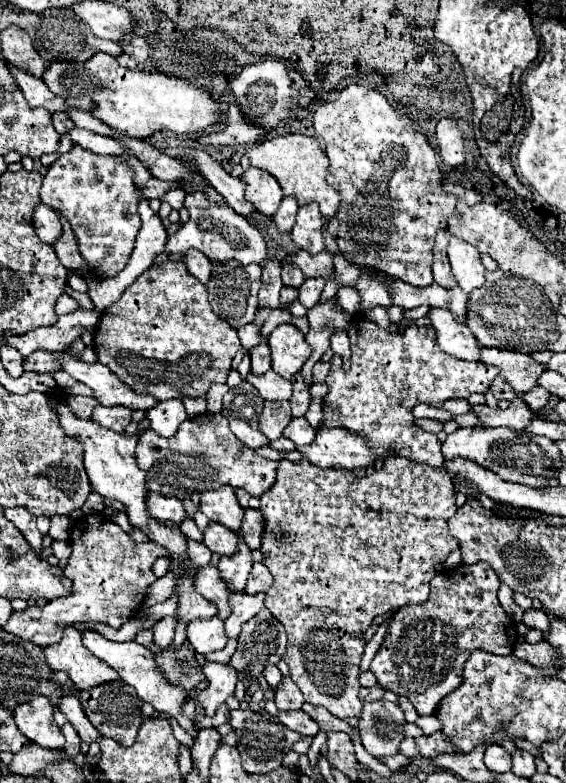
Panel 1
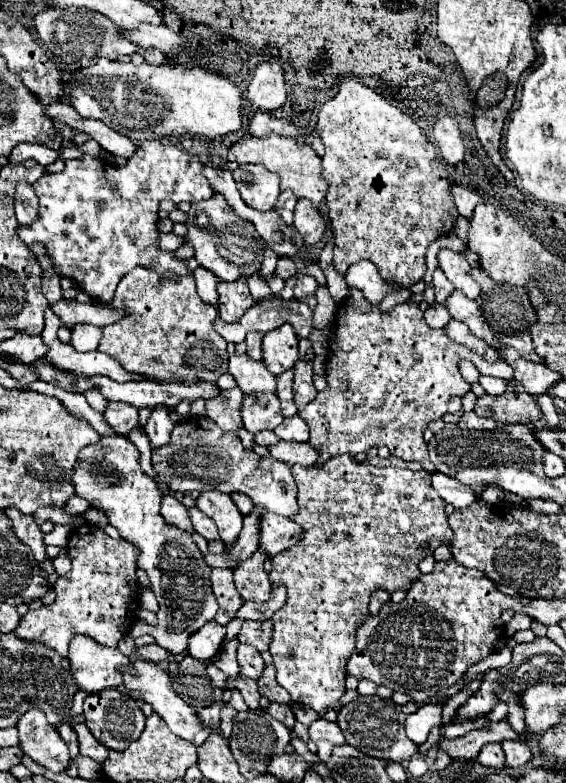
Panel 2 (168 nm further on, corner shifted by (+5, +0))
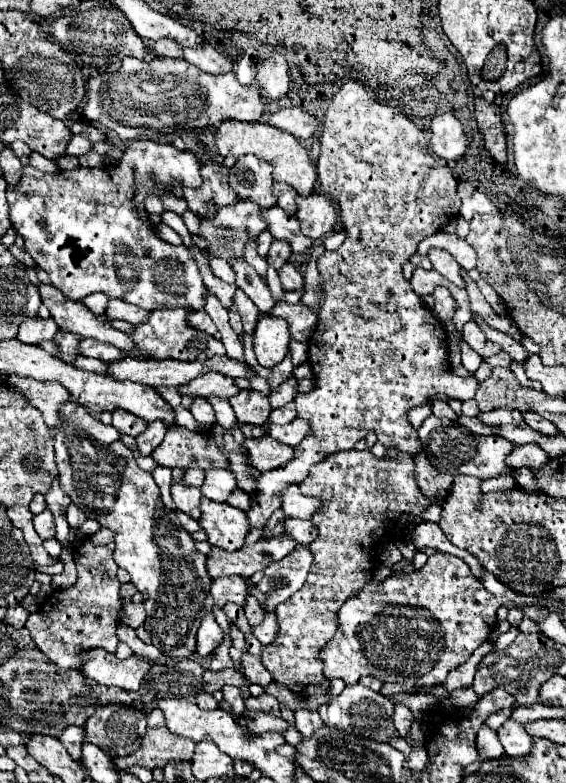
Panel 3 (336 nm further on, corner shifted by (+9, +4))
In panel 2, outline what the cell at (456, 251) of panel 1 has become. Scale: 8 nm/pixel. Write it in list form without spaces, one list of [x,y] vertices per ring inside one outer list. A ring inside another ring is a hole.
[[[440,249],[438,263],[440,263],[440,269],[444,271],[444,275],[448,277],[448,281],[458,291],[462,291],[468,299],[476,299],[480,295],[480,285],[474,281],[472,273],[470,273],[472,267],[462,253],[456,253],[452,249]]]

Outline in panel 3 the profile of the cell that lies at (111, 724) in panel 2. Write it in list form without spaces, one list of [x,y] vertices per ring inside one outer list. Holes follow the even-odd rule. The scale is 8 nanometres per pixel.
[[[110,703],[86,721],[86,741],[94,743],[110,757],[126,757],[142,745],[146,715],[134,707]]]

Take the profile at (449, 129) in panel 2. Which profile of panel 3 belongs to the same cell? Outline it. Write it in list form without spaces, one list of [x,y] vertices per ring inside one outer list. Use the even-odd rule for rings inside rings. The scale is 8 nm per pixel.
[[[436,115],[430,125],[430,135],[430,147],[434,155],[442,159],[458,159],[466,153],[466,135],[454,115]]]

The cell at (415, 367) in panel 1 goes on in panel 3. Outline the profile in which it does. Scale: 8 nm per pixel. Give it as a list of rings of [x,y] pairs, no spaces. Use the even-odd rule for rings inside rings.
[[[346,81],[330,103],[332,105],[326,109],[326,117],[322,121],[318,181],[340,211],[346,241],[336,251],[326,251],[318,259],[318,271],[322,275],[322,301],[318,309],[318,327],[308,343],[308,361],[316,387],[310,393],[302,393],[294,399],[298,417],[310,421],[312,433],[294,447],[294,459],[290,463],[260,475],[260,491],[254,495],[252,507],[246,513],[250,527],[266,525],[270,515],[282,505],[282,491],[286,491],[288,485],[302,483],[310,465],[320,463],[332,453],[352,449],[354,443],[364,439],[368,431],[374,431],[384,447],[416,455],[422,445],[406,419],[408,409],[430,403],[434,393],[444,393],[460,401],[472,399],[479,385],[473,375],[458,377],[450,371],[446,343],[448,337],[442,323],[434,319],[432,311],[422,304],[422,299],[412,291],[410,281],[406,281],[402,275],[402,263],[416,253],[418,243],[426,235],[434,235],[452,219],[452,215],[460,211],[460,199],[456,193],[458,179],[452,175],[446,163],[430,151],[430,123],[408,119],[400,109],[378,103],[374,91],[354,81]],[[364,173],[372,173],[374,181],[366,179]]]

